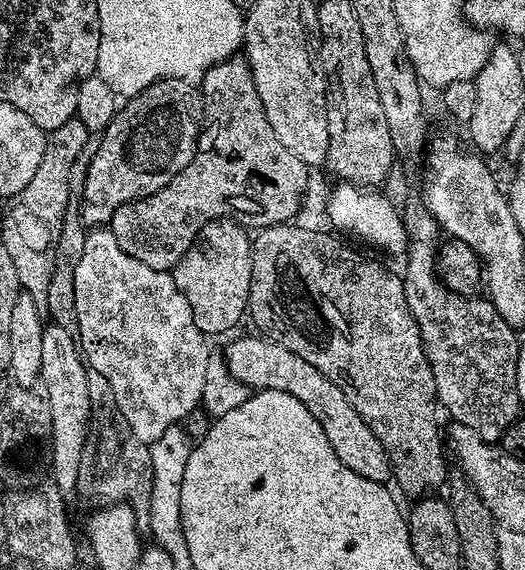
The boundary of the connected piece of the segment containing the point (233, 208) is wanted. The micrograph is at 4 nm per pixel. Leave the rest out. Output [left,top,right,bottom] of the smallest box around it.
[109,57,309,271]

